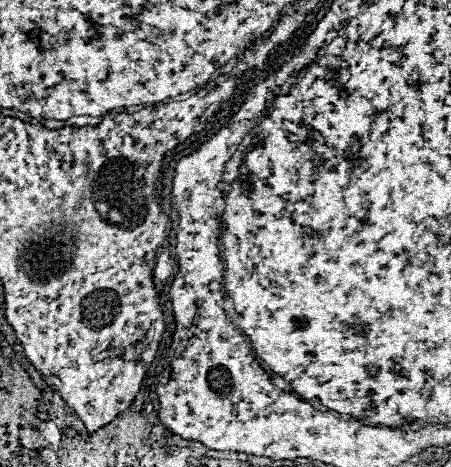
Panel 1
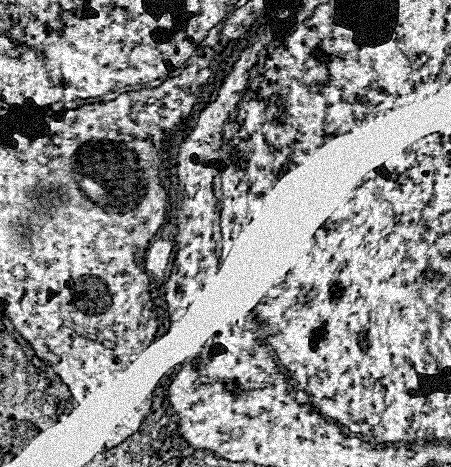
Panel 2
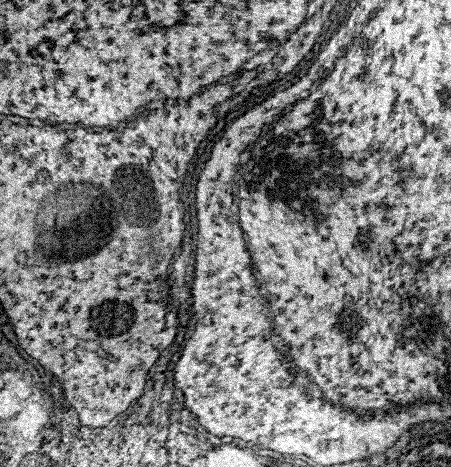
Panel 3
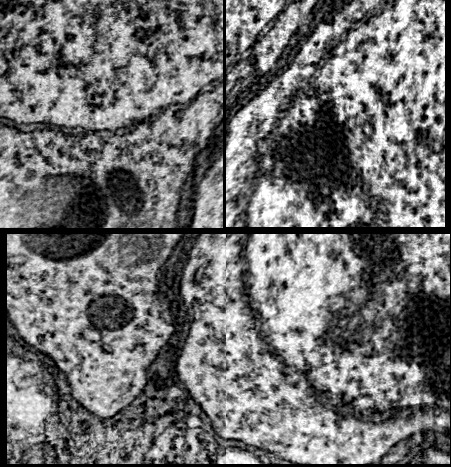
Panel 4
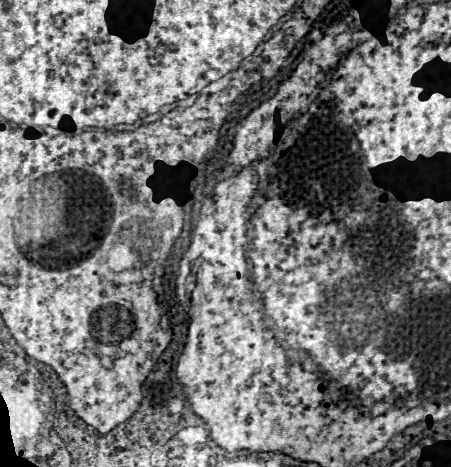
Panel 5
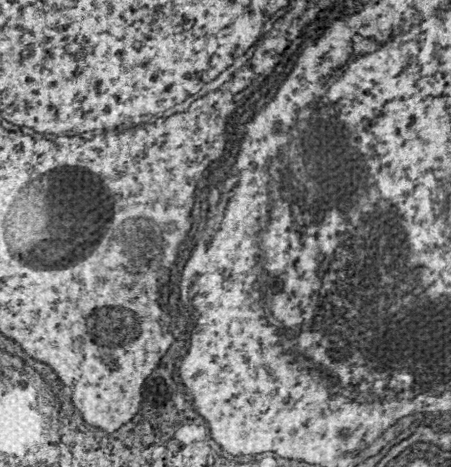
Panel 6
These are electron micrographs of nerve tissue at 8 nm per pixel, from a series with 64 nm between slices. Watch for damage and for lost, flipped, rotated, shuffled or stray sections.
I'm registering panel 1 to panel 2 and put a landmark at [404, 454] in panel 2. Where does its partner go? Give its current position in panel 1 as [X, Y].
[400, 430]

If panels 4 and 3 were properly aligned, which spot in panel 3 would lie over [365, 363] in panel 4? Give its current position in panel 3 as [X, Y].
[366, 355]

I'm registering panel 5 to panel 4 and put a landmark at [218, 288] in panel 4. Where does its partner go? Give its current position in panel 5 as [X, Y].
[212, 286]

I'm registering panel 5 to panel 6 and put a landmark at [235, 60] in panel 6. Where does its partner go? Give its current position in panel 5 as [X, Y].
[240, 63]

